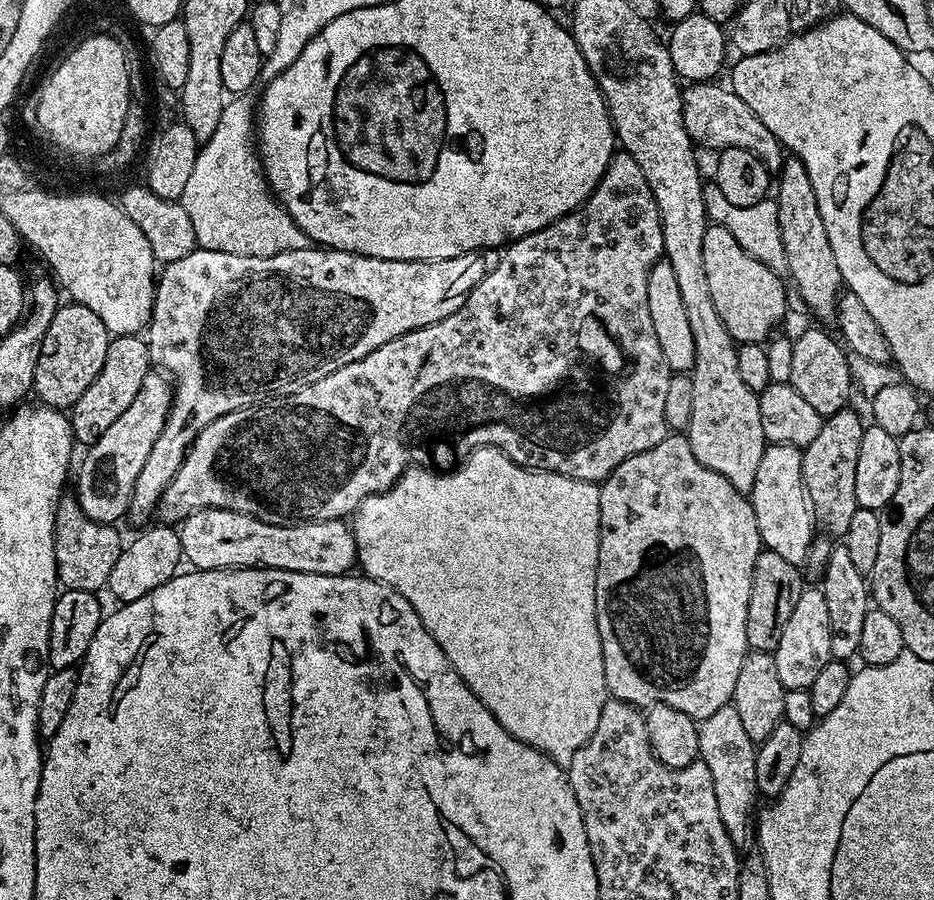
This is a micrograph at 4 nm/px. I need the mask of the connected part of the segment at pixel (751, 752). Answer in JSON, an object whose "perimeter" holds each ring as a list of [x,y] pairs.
{"perimeter":[[[729,702],[723,704],[714,714],[710,714],[698,724],[698,746],[700,747],[699,759],[706,762],[710,774],[714,778],[714,798],[718,798],[718,814],[722,814],[722,826],[730,834],[732,843],[743,846],[750,840],[748,823],[753,823],[752,803],[758,800],[756,791],[756,748],[735,706]]]}

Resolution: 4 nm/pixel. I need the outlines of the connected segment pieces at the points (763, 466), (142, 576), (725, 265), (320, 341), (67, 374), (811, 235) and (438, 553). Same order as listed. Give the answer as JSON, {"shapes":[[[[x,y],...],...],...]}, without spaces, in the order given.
{"shapes":[[[[768,444],[762,454],[762,462],[758,462],[758,475],[754,477],[750,493],[754,518],[758,518],[761,545],[797,566],[807,561],[814,539],[812,508],[808,505],[802,478],[803,457],[801,449],[789,444]]],[[[163,522],[157,523],[157,525],[157,528],[148,526],[137,531],[140,533],[129,544],[127,541],[121,547],[118,562],[114,562],[106,585],[106,592],[109,592],[116,602],[120,604],[138,602],[138,598],[150,594],[150,590],[158,590],[158,586],[162,586],[162,582],[166,582],[181,571],[184,551],[179,531]]],[[[709,223],[706,234],[702,234],[702,258],[710,285],[710,298],[714,298],[722,326],[730,330],[737,345],[767,341],[776,332],[774,330],[788,308],[788,292],[780,281],[783,280],[781,273],[770,270],[770,266],[758,262],[758,258],[746,254],[746,250],[738,246],[734,234],[721,224]]],[[[309,246],[302,250],[286,250],[282,254],[273,256],[243,256],[242,254],[230,254],[219,248],[197,247],[186,258],[178,258],[174,262],[163,265],[159,273],[156,302],[152,307],[152,319],[148,322],[146,339],[148,341],[148,358],[157,369],[170,374],[174,381],[174,395],[172,409],[166,418],[166,426],[162,426],[162,434],[158,434],[158,442],[150,446],[150,454],[146,458],[146,466],[142,466],[142,474],[134,482],[134,494],[130,498],[130,520],[144,526],[148,519],[156,516],[156,507],[160,505],[162,494],[166,486],[178,474],[182,466],[184,456],[188,453],[189,446],[194,442],[196,435],[210,422],[222,418],[222,414],[230,414],[234,410],[249,408],[251,404],[258,404],[274,396],[294,394],[294,390],[302,390],[302,386],[310,386],[310,382],[318,382],[318,378],[326,378],[326,374],[334,374],[334,370],[342,370],[350,362],[358,362],[358,358],[366,358],[378,346],[386,346],[394,338],[406,334],[415,328],[430,326],[458,310],[466,302],[466,298],[482,282],[484,275],[499,262],[501,253],[496,250],[467,252],[458,258],[446,258],[445,260],[387,260],[386,258],[370,258],[353,252],[343,252],[337,248],[325,248],[323,246]]],[[[75,302],[61,305],[42,340],[33,378],[32,392],[37,401],[49,408],[70,410],[102,370],[111,337],[94,310]]],[[[789,155],[780,167],[778,179],[774,184],[774,199],[778,206],[778,230],[782,230],[782,242],[786,246],[787,275],[792,276],[801,300],[818,319],[835,321],[844,279],[826,238],[826,225],[822,222],[822,210],[818,210],[810,174],[806,174],[806,166],[802,166],[797,156]]],[[[478,448],[459,466],[448,471],[415,467],[403,472],[398,482],[384,492],[363,500],[350,520],[352,536],[356,540],[356,564],[359,571],[371,580],[381,580],[396,588],[422,618],[422,626],[442,646],[450,666],[466,682],[466,686],[498,718],[501,726],[514,738],[534,746],[555,764],[568,765],[574,754],[594,734],[598,714],[609,699],[606,674],[602,662],[602,642],[596,625],[596,571],[598,570],[598,542],[600,541],[600,484],[572,480],[553,472],[535,472],[514,463],[496,448]]]]}

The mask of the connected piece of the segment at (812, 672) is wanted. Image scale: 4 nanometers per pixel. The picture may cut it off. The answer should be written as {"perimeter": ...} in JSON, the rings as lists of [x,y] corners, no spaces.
{"perimeter":[[[805,587],[803,594],[794,606],[794,614],[782,626],[782,639],[779,640],[775,652],[772,653],[775,669],[778,670],[779,681],[788,692],[802,692],[814,682],[814,678],[822,671],[822,666],[832,659],[830,654],[830,618],[828,617],[826,598],[820,593],[819,587]]]}

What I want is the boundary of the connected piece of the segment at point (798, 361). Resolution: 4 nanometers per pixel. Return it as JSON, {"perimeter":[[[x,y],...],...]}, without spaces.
{"perimeter":[[[808,328],[800,337],[792,340],[793,362],[790,365],[790,383],[814,410],[822,417],[838,414],[838,410],[849,407],[854,385],[850,366],[849,353],[842,347],[835,335],[827,336],[820,328]]]}

